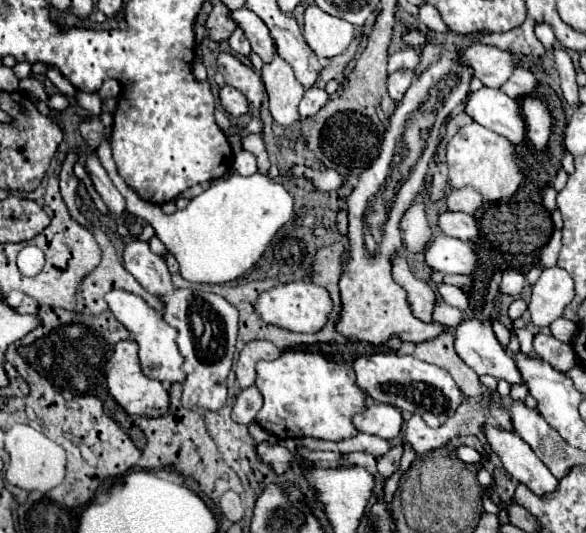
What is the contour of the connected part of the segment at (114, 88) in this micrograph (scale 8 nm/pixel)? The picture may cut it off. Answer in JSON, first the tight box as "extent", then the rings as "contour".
{"extent":[98,79,120,100],"contour":[[[107,79],[104,81],[101,89],[98,91],[98,95],[103,100],[107,98],[117,97],[120,92],[120,83],[115,79]]]}

